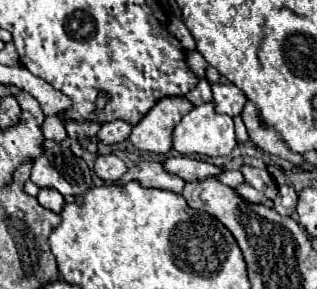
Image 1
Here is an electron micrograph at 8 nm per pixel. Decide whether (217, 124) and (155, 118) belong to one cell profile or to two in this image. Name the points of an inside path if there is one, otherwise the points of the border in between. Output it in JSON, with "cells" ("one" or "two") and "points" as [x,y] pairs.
{"cells":"two","points":[[173,148],[173,130],[176,128],[176,125],[180,123],[182,117],[185,114],[188,114],[195,106]]}

